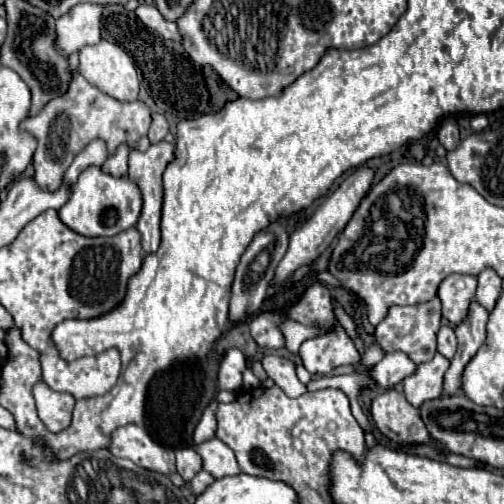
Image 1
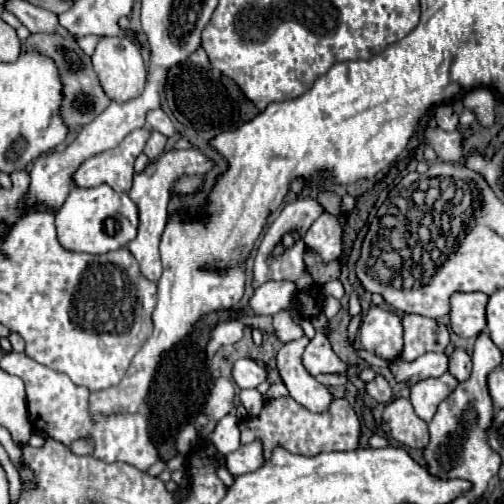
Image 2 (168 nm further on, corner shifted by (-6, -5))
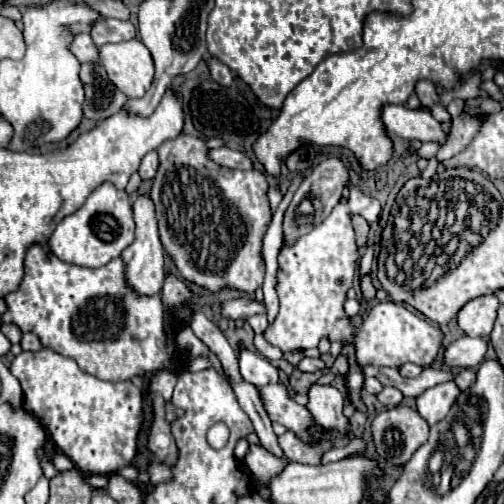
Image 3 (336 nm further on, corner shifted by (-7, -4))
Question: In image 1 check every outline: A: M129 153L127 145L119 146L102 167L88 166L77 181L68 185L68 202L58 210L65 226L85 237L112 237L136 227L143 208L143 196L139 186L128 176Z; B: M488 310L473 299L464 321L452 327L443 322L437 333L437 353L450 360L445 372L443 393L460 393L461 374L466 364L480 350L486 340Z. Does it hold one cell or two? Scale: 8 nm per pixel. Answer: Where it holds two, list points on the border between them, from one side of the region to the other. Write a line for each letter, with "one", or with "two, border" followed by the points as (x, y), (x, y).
A: two, border (102, 167), (104, 171), (113, 175), (127, 175)
B: two, border (454, 327), (453, 331), (457, 339), (457, 347), (450, 361)

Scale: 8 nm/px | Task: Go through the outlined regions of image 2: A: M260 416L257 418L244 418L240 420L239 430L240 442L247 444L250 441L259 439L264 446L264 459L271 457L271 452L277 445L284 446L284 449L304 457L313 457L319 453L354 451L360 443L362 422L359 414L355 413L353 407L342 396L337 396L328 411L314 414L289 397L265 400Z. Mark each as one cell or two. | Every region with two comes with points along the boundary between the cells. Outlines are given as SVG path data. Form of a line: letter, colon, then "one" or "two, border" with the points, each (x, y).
A: one

